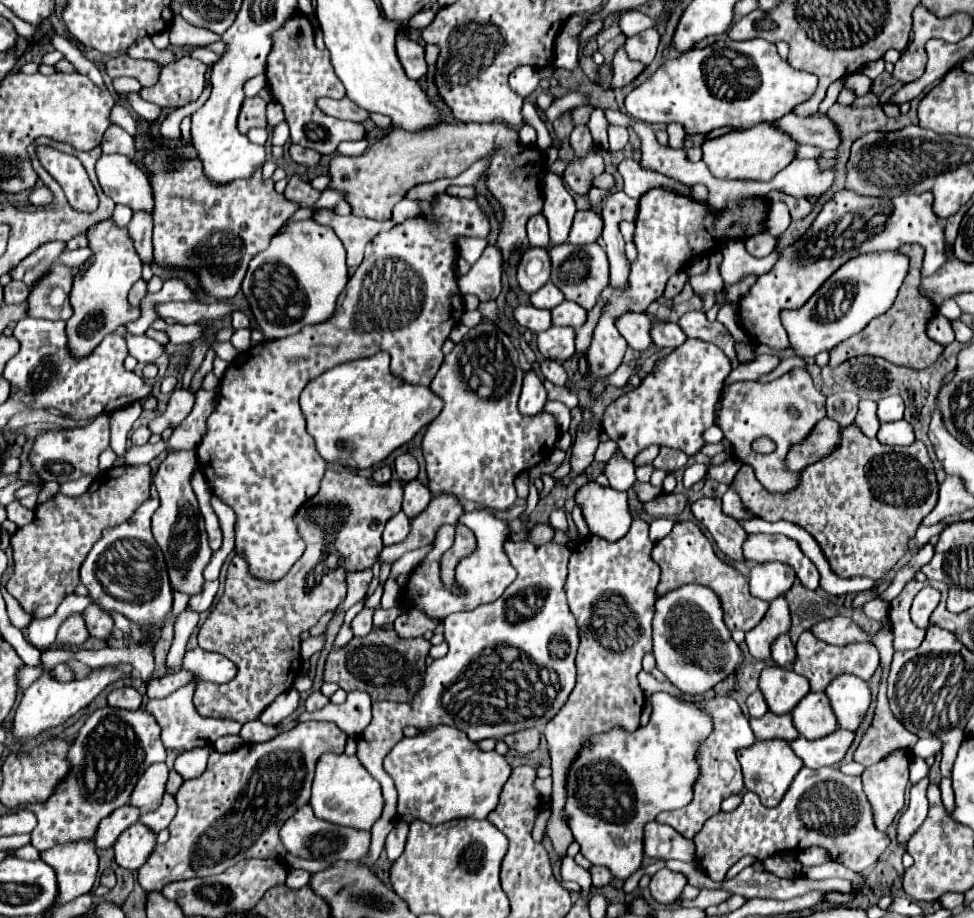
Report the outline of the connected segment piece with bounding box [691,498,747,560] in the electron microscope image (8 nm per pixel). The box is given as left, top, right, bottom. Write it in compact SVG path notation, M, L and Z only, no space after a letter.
M701 498L691 504L693 514L701 524L711 532L719 550L723 550L733 560L741 560L741 544L747 538L747 532L739 526L737 520L723 514L719 498Z

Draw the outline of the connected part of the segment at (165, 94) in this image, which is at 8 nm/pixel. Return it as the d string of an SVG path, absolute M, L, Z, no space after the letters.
M191 56L179 58L175 64L163 68L161 78L151 88L141 88L139 96L163 108L181 108L195 102L203 92L207 66Z

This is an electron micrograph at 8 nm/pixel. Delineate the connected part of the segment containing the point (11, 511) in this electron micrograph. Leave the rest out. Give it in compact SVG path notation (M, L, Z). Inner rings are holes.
M11 502L11 504L7 506L7 518L13 520L13 522L21 528L21 526L29 524L29 522L35 518L35 512L29 510L29 508L25 508L21 502Z

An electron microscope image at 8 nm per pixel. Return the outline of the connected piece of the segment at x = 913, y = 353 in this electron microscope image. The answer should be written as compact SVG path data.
M907 244L901 250L903 250L903 254L907 254L911 258L911 268L909 268L909 274L907 274L903 286L899 288L895 304L891 306L891 310L887 314L871 320L865 326L865 330L847 338L847 342L841 342L839 346L835 346L835 350L831 350L829 366L835 368L835 366L839 366L841 362L845 362L853 356L869 354L869 356L879 356L879 358L885 358L889 362L895 362L899 366L909 366L909 368L915 368L915 370L921 370L925 366L931 366L941 356L941 352L945 350L943 344L933 342L925 332L927 322L935 316L935 306L919 294L919 282L921 282L919 246L917 244Z

